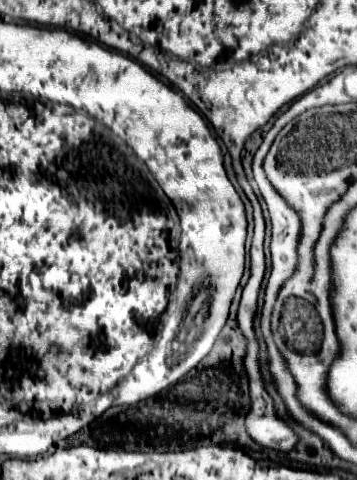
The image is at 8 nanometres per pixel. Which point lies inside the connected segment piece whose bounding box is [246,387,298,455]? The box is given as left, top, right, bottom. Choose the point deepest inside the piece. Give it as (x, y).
(263, 427)

